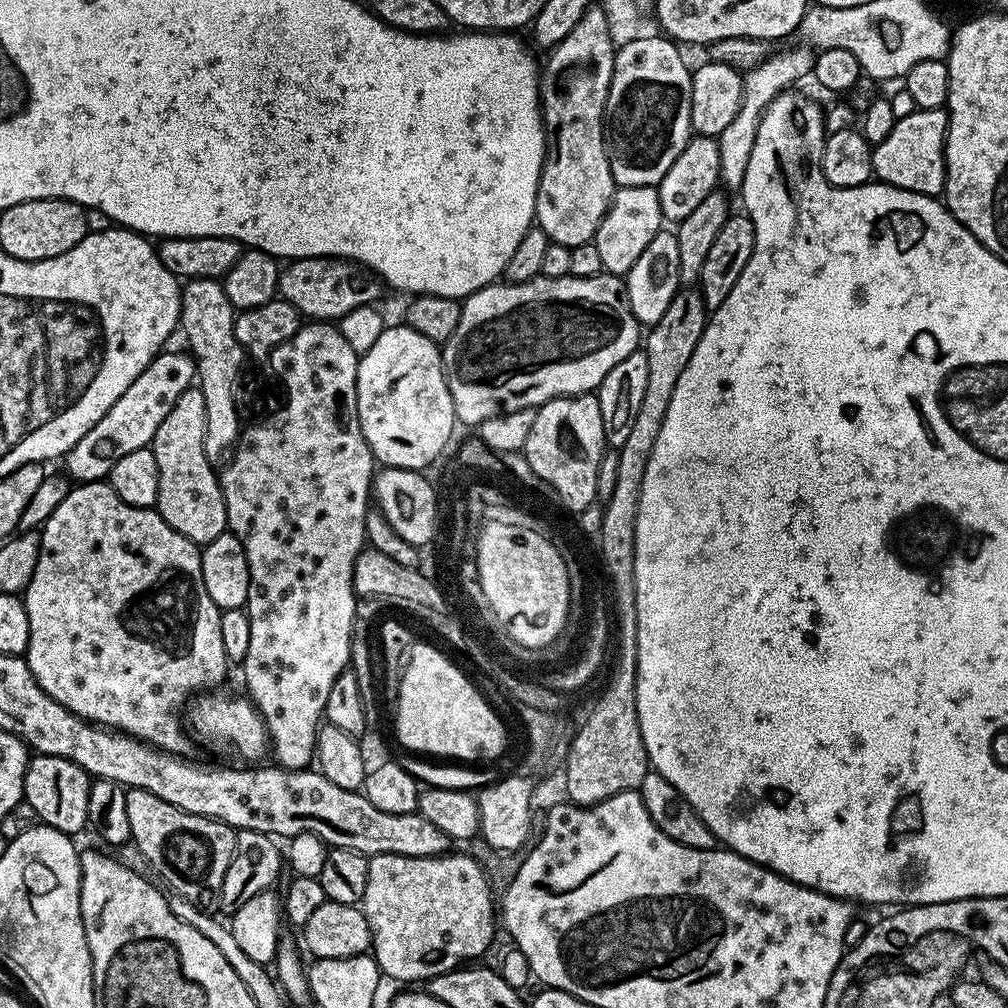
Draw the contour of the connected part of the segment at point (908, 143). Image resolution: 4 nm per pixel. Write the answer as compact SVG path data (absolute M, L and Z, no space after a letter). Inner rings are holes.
M921 108L896 125L872 148L872 175L896 188L939 197L944 190L944 140L948 137L948 113L944 108Z

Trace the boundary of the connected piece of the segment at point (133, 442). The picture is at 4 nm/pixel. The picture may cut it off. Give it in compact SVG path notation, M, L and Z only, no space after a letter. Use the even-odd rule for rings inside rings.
M161 351L160 355L152 359L138 378L110 406L108 413L103 416L93 428L88 429L85 436L80 437L78 443L64 458L67 475L76 482L91 483L105 479L113 468L113 463L123 455L133 450L149 447L158 434L158 426L162 426L162 418L174 410L174 402L178 402L180 395L186 389L193 387L196 380L196 361L187 351Z

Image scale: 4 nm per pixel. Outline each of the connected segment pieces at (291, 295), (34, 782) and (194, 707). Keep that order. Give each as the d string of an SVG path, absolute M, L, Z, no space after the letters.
M301 256L283 265L278 292L298 309L301 317L316 322L338 322L350 314L350 310L375 305L375 300L386 292L386 285L376 273L350 260L334 256Z
M35 755L29 759L23 780L24 800L34 810L38 820L59 832L71 836L88 824L89 786L92 778L84 768L61 756Z
M212 690L207 694L200 694L187 705L186 724L191 735L197 741L201 740L208 748L216 752L233 752L241 756L244 762L260 762L263 756L270 752L268 731L260 711L247 695L231 696L225 690Z

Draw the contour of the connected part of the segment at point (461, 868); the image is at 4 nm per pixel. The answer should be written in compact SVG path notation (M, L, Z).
M380 852L369 859L362 907L366 922L370 922L371 955L376 957L376 965L387 979L389 976L392 980L427 982L438 974L461 967L465 962L475 961L472 960L475 956L483 957L487 953L492 934L498 928L497 917L496 920L492 917L494 893L480 863L471 854L464 853L463 856L454 852L430 858Z

